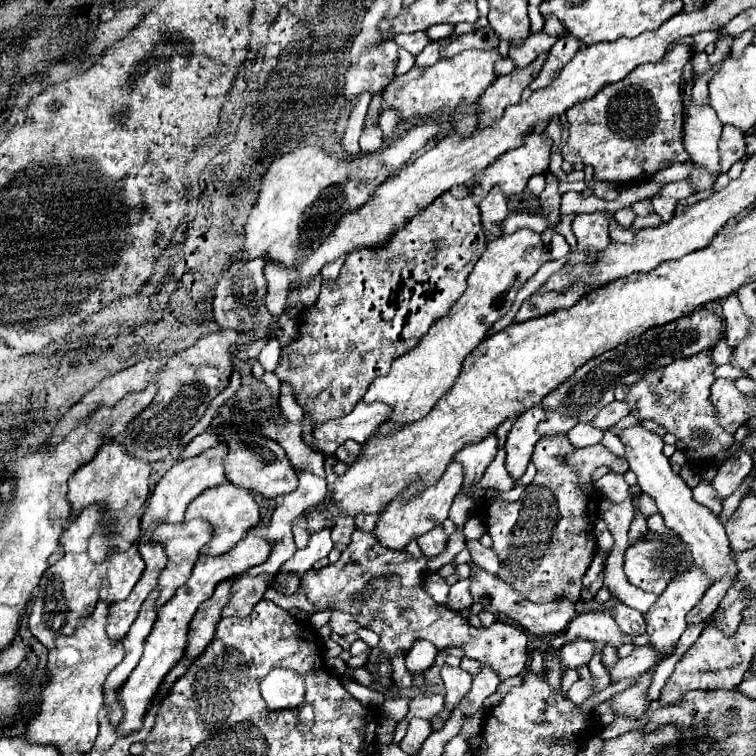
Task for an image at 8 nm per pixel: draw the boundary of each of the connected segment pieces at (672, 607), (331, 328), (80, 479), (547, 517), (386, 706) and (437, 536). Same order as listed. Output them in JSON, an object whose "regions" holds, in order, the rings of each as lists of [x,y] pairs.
{"regions":[[[[691,564],[687,570],[683,570],[681,574],[677,574],[667,590],[659,596],[655,608],[651,608],[647,614],[645,614],[645,622],[647,622],[647,632],[649,632],[649,642],[651,644],[657,644],[655,648],[659,648],[661,652],[667,652],[667,648],[673,648],[673,644],[679,640],[679,636],[683,634],[683,630],[687,628],[687,612],[703,598],[703,594],[707,592],[711,584],[711,578],[703,572],[701,566],[697,564]]],[[[445,192],[419,216],[415,216],[415,220],[407,220],[405,228],[391,236],[383,248],[363,248],[363,252],[351,252],[337,280],[321,284],[317,302],[301,316],[299,338],[281,350],[279,366],[275,370],[277,378],[285,380],[293,388],[295,400],[305,414],[311,414],[321,422],[345,416],[351,412],[355,402],[365,396],[371,380],[387,374],[395,358],[415,348],[431,324],[447,316],[451,304],[463,296],[467,276],[483,252],[485,232],[477,202],[471,196],[455,198],[451,192]]],[[[117,440],[103,442],[99,446],[97,454],[93,456],[93,460],[83,464],[75,472],[75,476],[71,476],[67,498],[71,500],[73,514],[79,514],[87,504],[103,502],[107,506],[109,514],[115,518],[115,528],[111,532],[99,536],[97,540],[91,538],[91,542],[89,542],[89,556],[91,556],[91,560],[95,560],[95,564],[99,560],[105,560],[107,554],[111,554],[113,550],[121,550],[121,552],[127,550],[141,536],[139,522],[141,522],[141,514],[143,514],[141,508],[145,508],[145,500],[151,490],[149,478],[151,478],[151,462],[135,458]]],[[[551,434],[543,436],[533,450],[531,462],[537,468],[537,474],[531,484],[525,486],[525,494],[519,500],[509,502],[499,496],[491,496],[483,502],[481,518],[487,526],[489,536],[493,538],[493,550],[497,552],[499,560],[503,560],[503,576],[517,592],[523,592],[529,600],[555,600],[559,596],[567,596],[569,600],[579,600],[581,596],[581,578],[587,572],[593,556],[595,556],[595,512],[599,510],[601,496],[597,496],[593,472],[599,466],[609,466],[613,472],[627,472],[629,464],[603,444],[595,444],[589,448],[575,448],[565,434]]],[[[407,698],[386,699],[382,704],[385,718],[391,718],[397,723],[408,713],[410,700]]],[[[435,524],[435,528],[431,528],[429,532],[417,536],[417,544],[419,548],[423,550],[423,554],[429,554],[429,556],[437,556],[445,550],[445,544],[447,544],[447,536],[443,534],[443,528]]]]}

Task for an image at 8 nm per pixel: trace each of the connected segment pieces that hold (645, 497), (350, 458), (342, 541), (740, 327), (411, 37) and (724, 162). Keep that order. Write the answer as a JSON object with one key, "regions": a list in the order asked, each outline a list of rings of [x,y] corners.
{"regions":[[[[641,494],[641,498],[639,498],[639,510],[643,512],[643,516],[647,518],[649,514],[653,514],[653,512],[657,512],[657,506],[655,506],[655,500],[649,496],[649,494]]],[[[347,440],[337,449],[335,456],[337,456],[338,460],[344,463],[352,464],[361,456],[361,453],[361,444],[355,442],[354,440]]],[[[337,512],[335,514],[335,526],[331,530],[331,540],[339,552],[347,546],[347,540],[349,540],[353,530],[355,530],[355,520],[349,514]]],[[[731,294],[723,302],[723,316],[725,316],[725,338],[731,348],[737,348],[747,336],[753,322],[747,318],[743,308],[737,302],[737,294]]],[[[417,32],[417,34],[399,34],[393,38],[397,42],[399,48],[405,48],[407,52],[411,52],[413,56],[419,54],[427,44],[429,44],[429,38],[425,32]]],[[[723,126],[723,134],[719,140],[719,154],[721,154],[721,172],[727,172],[733,162],[743,158],[745,142],[743,132],[735,126]]]]}

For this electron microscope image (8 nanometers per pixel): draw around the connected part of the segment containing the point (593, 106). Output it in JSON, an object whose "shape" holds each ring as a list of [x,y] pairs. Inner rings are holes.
{"shape":[[[677,44],[673,50],[665,54],[661,62],[637,66],[631,74],[623,80],[609,84],[607,88],[599,90],[591,100],[583,104],[575,104],[569,108],[569,138],[563,146],[563,158],[567,162],[583,162],[595,168],[595,176],[605,182],[637,182],[651,178],[663,162],[685,162],[689,160],[681,140],[683,140],[683,104],[681,104],[681,70],[685,62],[691,58],[691,48]]]}

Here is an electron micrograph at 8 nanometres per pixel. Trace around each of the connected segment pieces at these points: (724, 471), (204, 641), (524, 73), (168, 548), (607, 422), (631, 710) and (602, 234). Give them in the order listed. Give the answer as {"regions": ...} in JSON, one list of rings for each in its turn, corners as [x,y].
{"regions":[[[[737,448],[731,454],[731,458],[719,466],[717,476],[713,478],[711,484],[717,490],[721,500],[725,496],[729,496],[739,486],[739,482],[751,472],[751,468],[753,468],[753,458],[751,456],[753,456],[753,450],[745,452],[745,450]]],[[[227,578],[223,580],[217,588],[215,588],[215,594],[205,600],[201,604],[201,608],[197,610],[195,618],[191,620],[189,624],[189,640],[187,640],[187,650],[185,650],[185,656],[179,660],[179,664],[165,676],[163,680],[163,686],[161,690],[167,692],[169,686],[179,678],[183,676],[183,668],[187,668],[187,664],[191,664],[191,660],[195,660],[195,656],[199,656],[199,652],[203,652],[203,648],[213,640],[213,632],[215,632],[215,626],[217,622],[221,620],[221,610],[223,606],[227,604],[227,598],[229,598],[229,592],[231,592],[231,586],[235,584],[237,578]]],[[[547,52],[539,54],[525,68],[515,68],[511,74],[497,76],[497,80],[479,98],[479,102],[481,102],[479,126],[491,124],[495,118],[499,118],[503,114],[503,108],[519,102],[523,88],[527,88],[531,84],[531,80],[537,76],[537,72],[543,68],[545,58],[547,58]]],[[[195,518],[195,520],[189,520],[189,522],[181,522],[177,526],[159,526],[155,532],[153,532],[153,540],[159,540],[165,548],[165,554],[169,558],[167,566],[163,568],[161,576],[159,576],[159,588],[161,588],[161,594],[159,594],[159,600],[157,604],[163,606],[167,600],[173,598],[175,590],[185,584],[193,572],[193,566],[195,566],[195,560],[199,558],[199,550],[207,544],[207,540],[211,540],[213,536],[213,526],[207,524],[207,520],[203,518]]],[[[611,402],[607,408],[603,408],[601,414],[597,414],[595,422],[591,422],[593,426],[597,428],[603,428],[607,430],[609,426],[613,426],[615,422],[619,422],[623,416],[627,416],[631,410],[629,410],[629,404],[627,402]]],[[[651,672],[639,676],[637,684],[627,688],[625,692],[619,692],[613,696],[613,706],[615,706],[615,714],[623,714],[627,718],[635,718],[639,720],[645,712],[647,712],[647,706],[649,702],[645,700],[645,694],[647,694],[647,688],[651,684]]],[[[593,212],[575,216],[571,222],[571,230],[577,236],[579,248],[595,248],[595,252],[607,248],[609,240],[609,214],[607,212]]]]}

